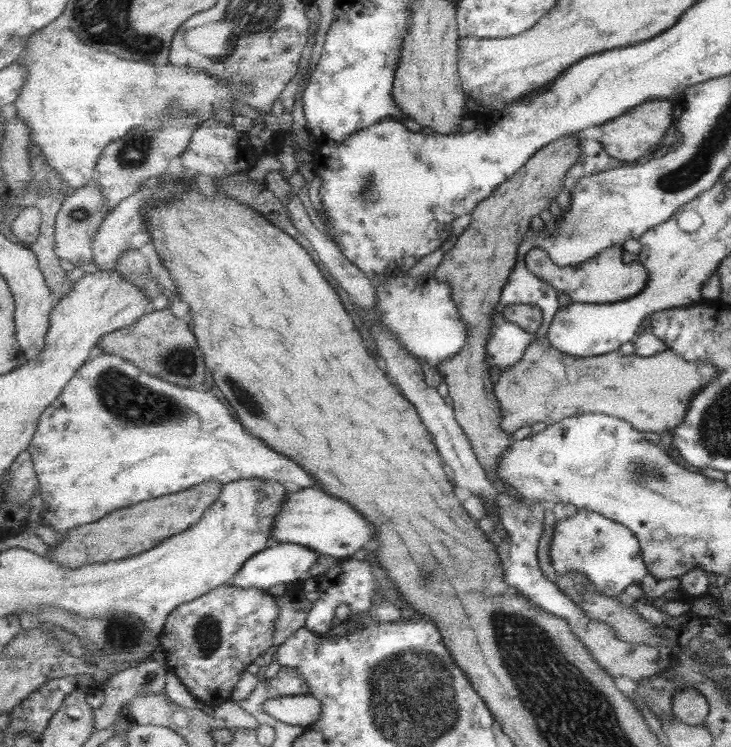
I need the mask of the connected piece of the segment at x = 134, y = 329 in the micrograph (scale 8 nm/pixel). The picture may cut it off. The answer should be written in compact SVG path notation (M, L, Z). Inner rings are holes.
M170 308L153 310L135 324L106 334L100 340L97 350L127 358L129 362L136 363L141 370L157 375L157 378L168 379L177 386L201 389L205 382L207 366L203 366L205 356L199 348L198 338L189 325L177 318Z

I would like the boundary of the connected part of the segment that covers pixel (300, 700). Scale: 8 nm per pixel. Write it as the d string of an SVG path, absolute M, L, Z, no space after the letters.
M314 695L276 697L264 703L264 712L281 722L308 727L320 719L323 703Z

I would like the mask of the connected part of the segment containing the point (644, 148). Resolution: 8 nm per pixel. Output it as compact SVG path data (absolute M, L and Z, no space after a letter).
M647 101L629 109L625 114L616 116L601 125L598 140L603 151L619 161L637 164L658 146L671 125L672 104L669 101Z

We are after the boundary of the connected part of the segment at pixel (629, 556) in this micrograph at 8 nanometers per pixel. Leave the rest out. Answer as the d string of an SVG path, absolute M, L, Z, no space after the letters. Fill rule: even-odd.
M579 510L571 517L556 521L549 543L549 558L557 575L564 575L573 571L581 573L605 596L615 597L623 593L624 588L629 584L636 584L647 596L659 597L663 596L665 592L675 592L677 594L676 600L689 603L699 597L699 595L692 596L686 593L679 585L679 578L659 579L649 574L640 555L638 540L631 534L631 531L621 523L615 522L602 514L597 514L593 510Z

